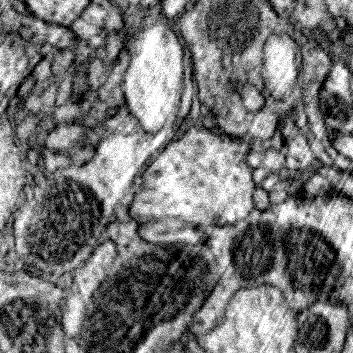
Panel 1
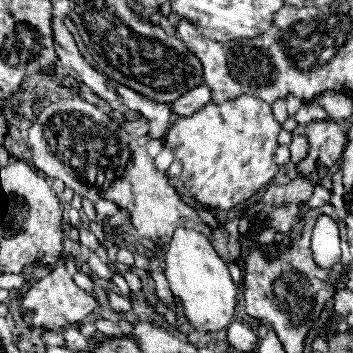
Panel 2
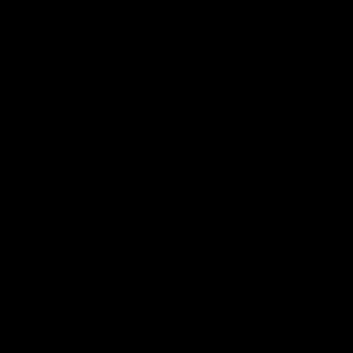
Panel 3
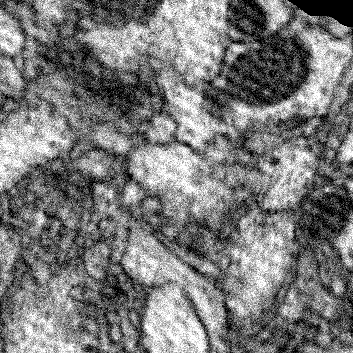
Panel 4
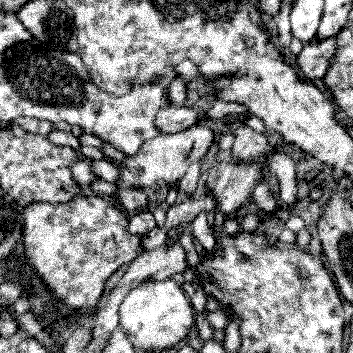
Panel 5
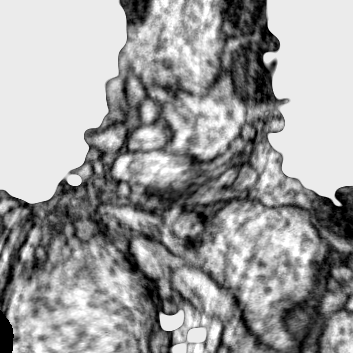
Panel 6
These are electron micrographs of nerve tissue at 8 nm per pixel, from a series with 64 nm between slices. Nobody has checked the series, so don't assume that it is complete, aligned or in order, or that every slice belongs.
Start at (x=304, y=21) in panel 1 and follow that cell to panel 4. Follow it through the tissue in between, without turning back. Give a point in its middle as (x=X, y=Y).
(x=329, y=309)

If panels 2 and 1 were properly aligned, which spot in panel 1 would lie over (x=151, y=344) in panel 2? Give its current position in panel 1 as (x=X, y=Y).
(x=84, y=16)

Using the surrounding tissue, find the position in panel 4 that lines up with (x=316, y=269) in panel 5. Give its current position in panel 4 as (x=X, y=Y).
(x=21, y=284)

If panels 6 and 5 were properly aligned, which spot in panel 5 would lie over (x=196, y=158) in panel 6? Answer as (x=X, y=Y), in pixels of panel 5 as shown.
(x=139, y=150)

